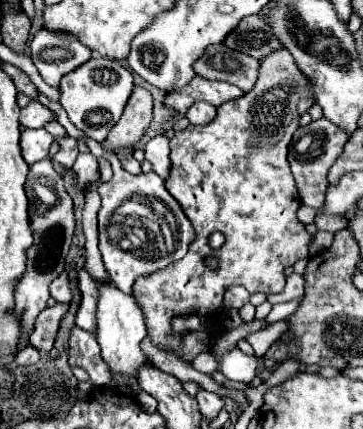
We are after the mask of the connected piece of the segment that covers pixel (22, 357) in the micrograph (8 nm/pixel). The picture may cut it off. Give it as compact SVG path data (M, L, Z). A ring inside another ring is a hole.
M26 345L26 347L18 353L16 363L18 363L18 365L32 365L32 363L36 363L38 359L40 359L40 351L38 351L36 347L32 347L32 345Z

